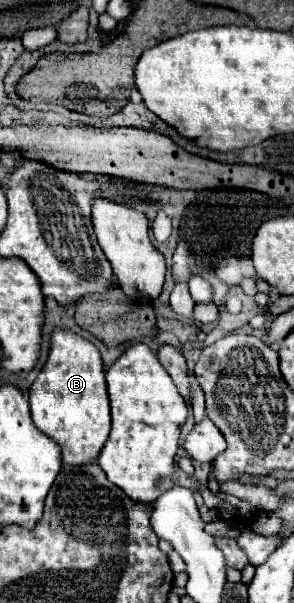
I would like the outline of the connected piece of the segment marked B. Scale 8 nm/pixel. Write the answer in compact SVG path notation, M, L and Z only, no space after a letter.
M64 329L52 333L50 355L30 387L30 411L34 425L62 449L62 465L94 463L110 435L110 403L104 365L98 349Z

